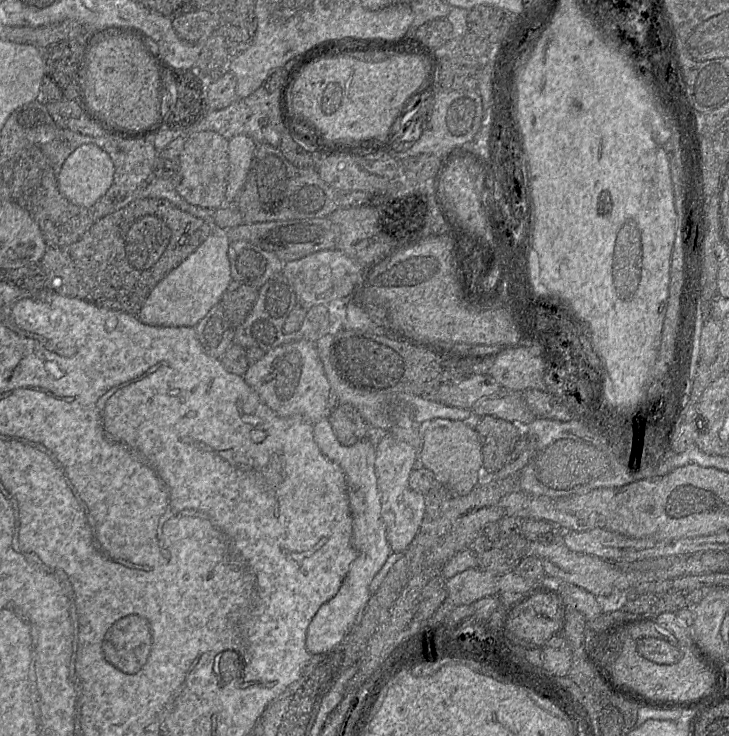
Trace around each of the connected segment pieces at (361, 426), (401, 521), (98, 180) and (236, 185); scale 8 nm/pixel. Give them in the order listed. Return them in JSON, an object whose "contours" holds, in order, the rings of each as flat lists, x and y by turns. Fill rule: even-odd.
{"contours":[[[339,404,328,416,338,441,344,446,354,445,368,437,368,425,351,404]],[[390,433,384,435,376,445,375,471,386,537,392,552,403,553,409,547,425,518,424,495,412,490,409,486,410,473,418,464,419,450,406,442,397,440]],[[93,145,76,149,58,175,61,194,70,202,92,208,112,185,114,165,106,152]],[[236,135,228,140,229,173,225,198,235,204,247,177,257,143,247,135]]]}

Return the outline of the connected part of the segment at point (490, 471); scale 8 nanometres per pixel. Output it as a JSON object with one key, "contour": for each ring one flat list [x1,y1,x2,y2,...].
{"contour":[[483,416,475,430,480,438,483,475,493,475,505,464,522,437,522,428,494,416]]}

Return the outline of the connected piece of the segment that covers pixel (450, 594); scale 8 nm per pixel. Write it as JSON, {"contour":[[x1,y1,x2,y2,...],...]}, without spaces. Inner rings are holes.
{"contour":[[479,567,462,571,445,581,447,598,455,605,471,605,486,596,498,595,498,580,500,575,493,575]]}

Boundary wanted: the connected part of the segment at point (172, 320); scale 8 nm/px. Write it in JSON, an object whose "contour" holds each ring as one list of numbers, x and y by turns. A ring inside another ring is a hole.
{"contour":[[226,231,211,234,176,268,171,270,152,290,136,316,147,325,159,327,194,327,207,312,219,303,232,281]]}

